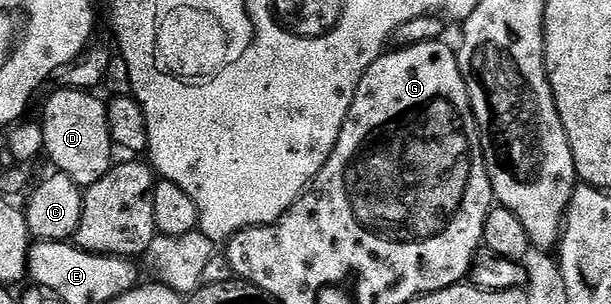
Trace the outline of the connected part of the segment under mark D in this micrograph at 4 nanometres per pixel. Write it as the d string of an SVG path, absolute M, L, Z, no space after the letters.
M59 89L44 103L43 154L53 163L59 174L73 179L81 189L86 189L114 166L114 144L108 128L105 100L95 99L95 94L84 89Z

